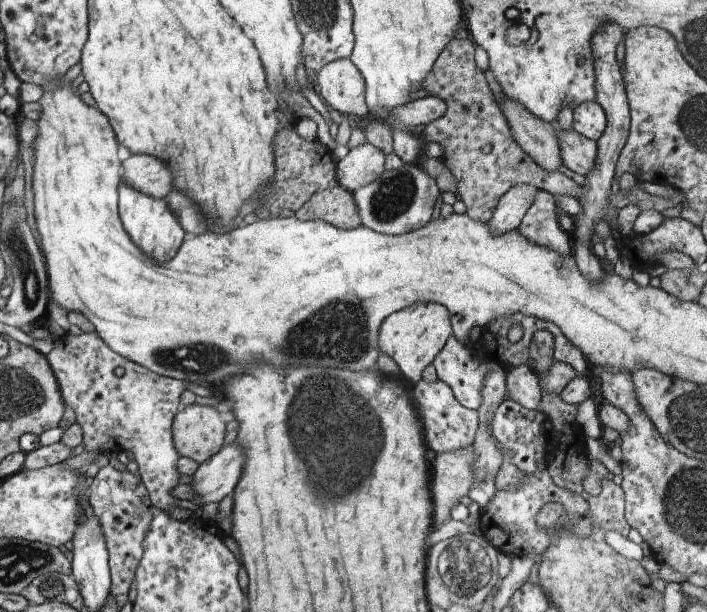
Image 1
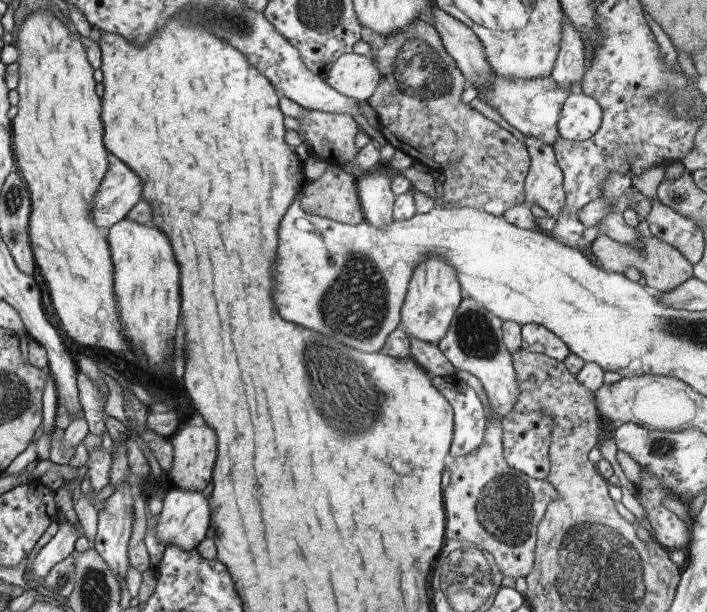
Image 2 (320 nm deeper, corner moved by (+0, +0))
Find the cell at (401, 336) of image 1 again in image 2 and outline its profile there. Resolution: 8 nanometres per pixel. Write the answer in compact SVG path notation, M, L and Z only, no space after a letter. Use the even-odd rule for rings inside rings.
M430 255L419 262L412 273L401 306L401 324L408 336L438 344L444 338L463 297L455 268L441 256Z

